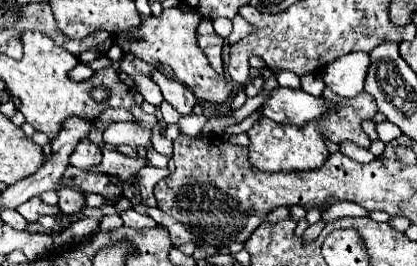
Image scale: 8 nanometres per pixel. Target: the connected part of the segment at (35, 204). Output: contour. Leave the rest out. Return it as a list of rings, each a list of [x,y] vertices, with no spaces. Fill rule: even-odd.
[[[35,196],[35,198],[29,198],[27,202],[23,202],[19,208],[17,208],[17,212],[25,218],[25,220],[29,220],[29,222],[37,222],[43,214],[49,214],[49,216],[57,216],[57,214],[61,214],[61,210],[55,206],[47,206],[39,196]]]

